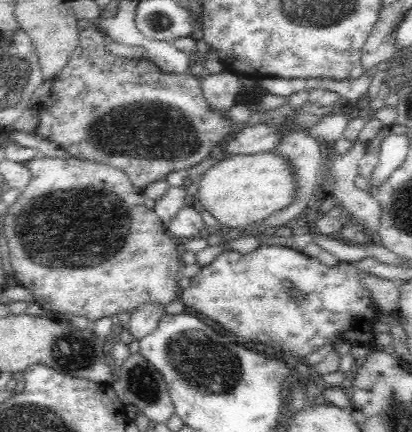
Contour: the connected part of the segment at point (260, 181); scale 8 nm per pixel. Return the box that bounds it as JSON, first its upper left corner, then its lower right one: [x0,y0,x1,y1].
[199,151,295,230]

